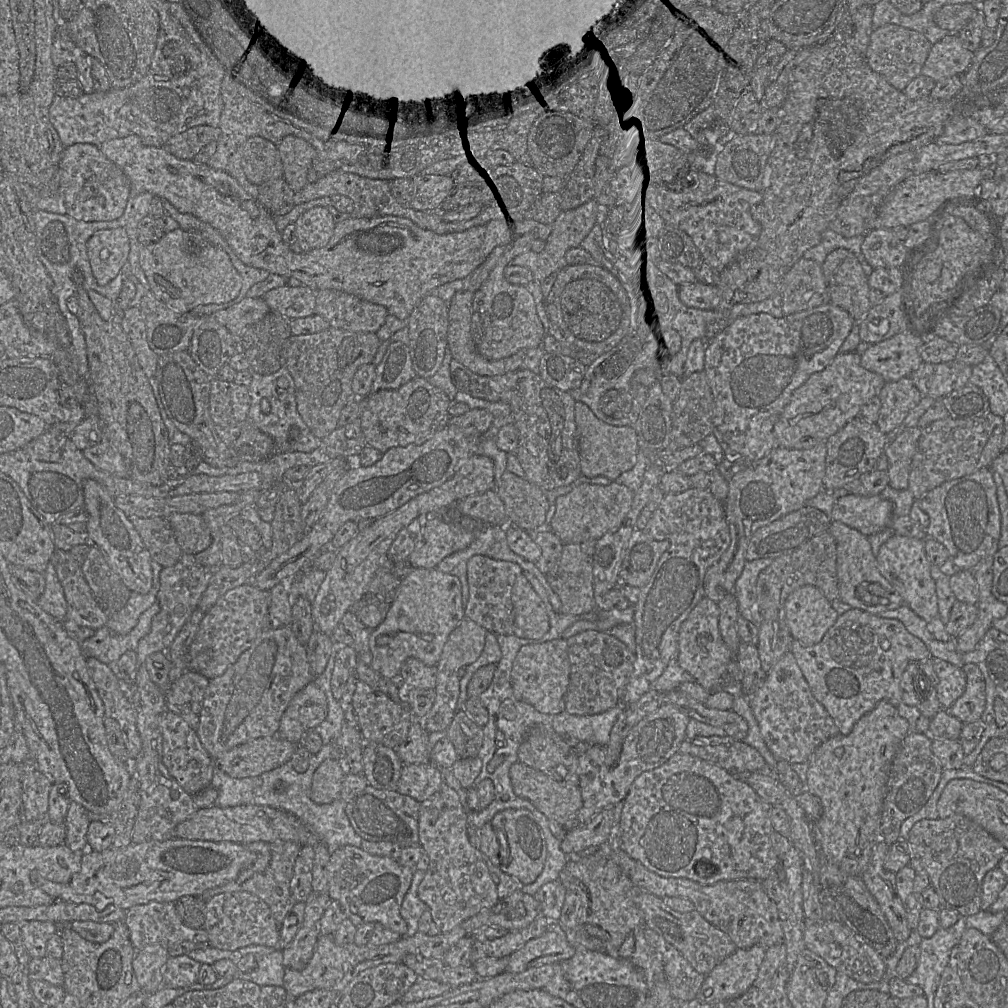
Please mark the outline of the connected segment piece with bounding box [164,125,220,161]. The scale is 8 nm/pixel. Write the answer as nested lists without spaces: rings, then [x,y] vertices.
[[[202,125],[171,137],[164,147],[177,158],[192,161],[203,147],[218,141],[219,137],[219,127]]]

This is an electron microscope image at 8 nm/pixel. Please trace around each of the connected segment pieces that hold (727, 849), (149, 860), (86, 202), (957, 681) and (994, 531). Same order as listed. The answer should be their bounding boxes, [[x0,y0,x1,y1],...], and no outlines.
[[617,752,776,885],[31,838,255,911],[24,143,131,222],[934,659,966,709],[919,467,1001,575]]

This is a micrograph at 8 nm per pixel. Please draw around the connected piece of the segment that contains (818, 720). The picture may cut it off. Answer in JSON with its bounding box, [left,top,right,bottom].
[749,653,840,764]

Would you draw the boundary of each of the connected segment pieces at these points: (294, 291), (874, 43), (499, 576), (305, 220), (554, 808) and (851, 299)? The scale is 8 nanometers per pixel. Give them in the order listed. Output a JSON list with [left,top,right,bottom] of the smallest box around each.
[[263,285,317,320],[864,24,932,91],[465,555,522,635],[295,207,337,252],[509,761,582,825],[822,248,871,323]]

